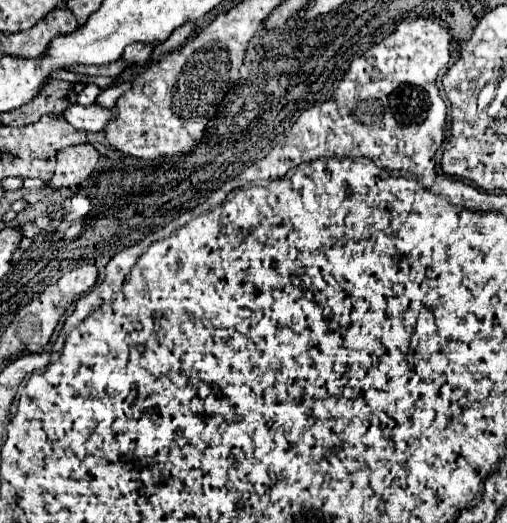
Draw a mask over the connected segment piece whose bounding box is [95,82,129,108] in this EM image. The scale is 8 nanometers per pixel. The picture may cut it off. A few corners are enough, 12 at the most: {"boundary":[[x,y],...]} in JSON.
{"boundary":[[129,82],[101,90],[95,104],[113,108],[117,98],[129,90]]}

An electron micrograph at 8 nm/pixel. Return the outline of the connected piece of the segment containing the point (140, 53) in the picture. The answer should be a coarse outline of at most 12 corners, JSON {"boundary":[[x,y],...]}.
{"boundary":[[131,44],[123,52],[129,62],[149,62],[155,46]]}

